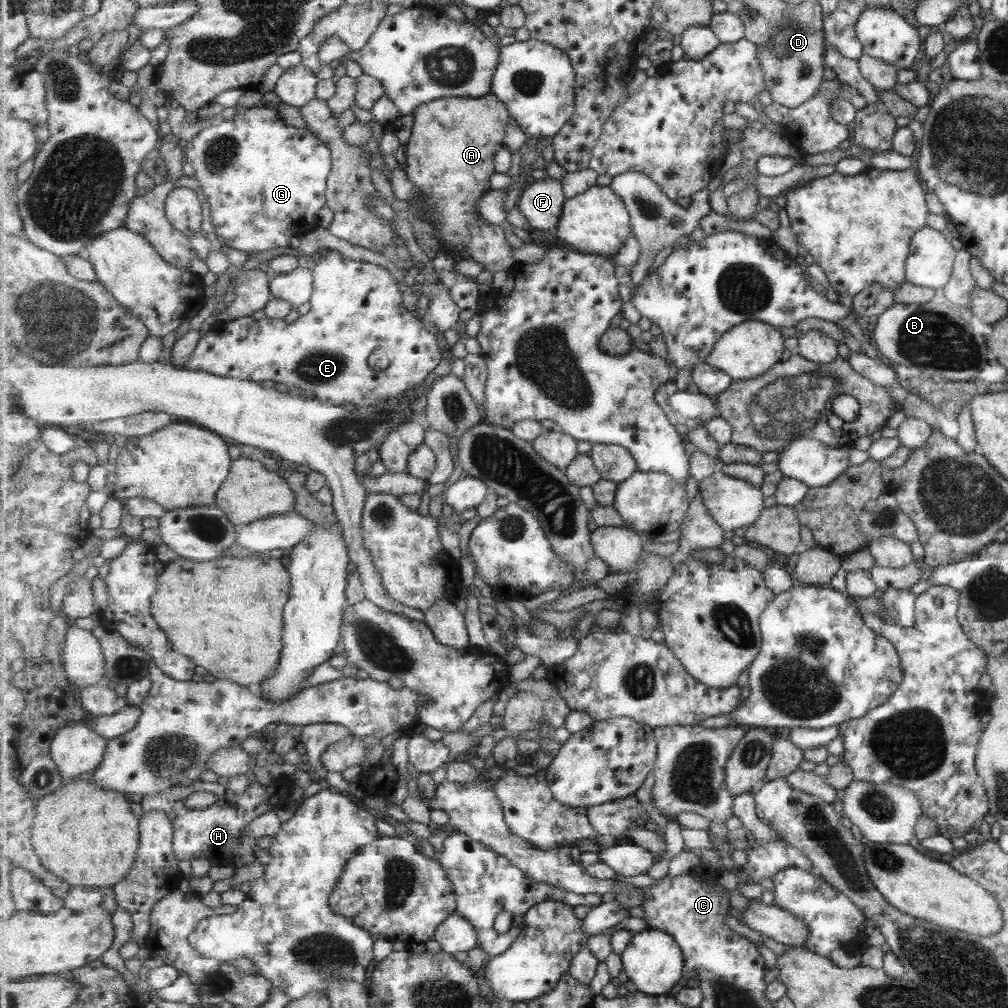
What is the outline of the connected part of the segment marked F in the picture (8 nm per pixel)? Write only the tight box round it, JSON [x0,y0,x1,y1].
[517,176,567,230]

